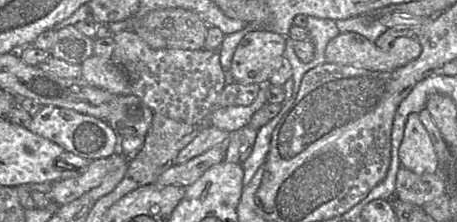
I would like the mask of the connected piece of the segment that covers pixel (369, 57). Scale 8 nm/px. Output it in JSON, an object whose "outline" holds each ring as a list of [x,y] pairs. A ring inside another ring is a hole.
{"outline":[[[339,33],[326,46],[327,63],[355,65],[371,71],[391,71],[406,65],[421,53],[421,46],[413,39],[396,39],[388,50],[380,50],[364,36]]]}

